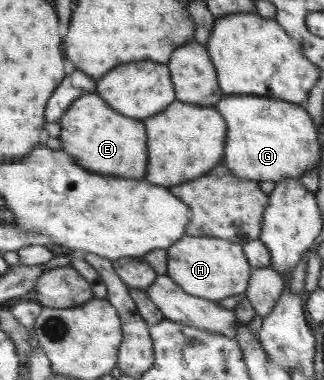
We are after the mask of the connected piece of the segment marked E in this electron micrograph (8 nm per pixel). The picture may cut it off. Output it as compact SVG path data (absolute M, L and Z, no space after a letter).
M94 91L78 97L62 115L60 122L61 150L69 153L79 165L106 176L130 177L130 179L144 177L144 173L146 173L146 131L144 131L144 125L140 121L136 121L136 118L117 113L101 94Z

